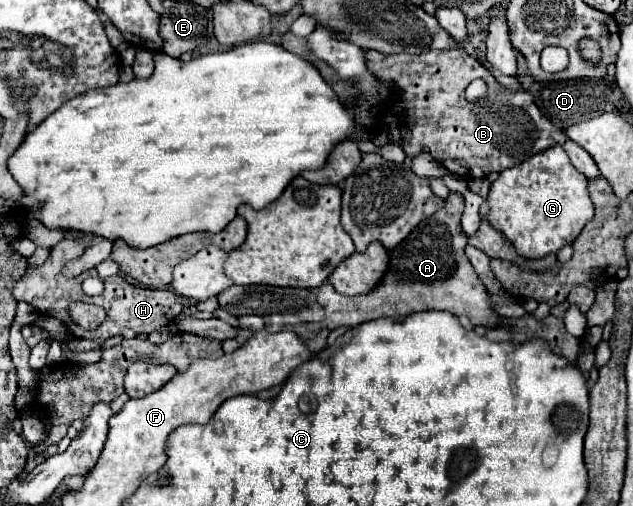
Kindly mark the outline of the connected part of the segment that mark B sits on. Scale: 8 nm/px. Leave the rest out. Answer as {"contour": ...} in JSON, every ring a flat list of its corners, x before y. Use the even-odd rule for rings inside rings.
{"contour":[[462,47,439,52,432,49,422,55,384,55,368,51,366,59,376,77,382,77,382,81,392,85,392,101,388,99,380,109,378,121,370,131,370,139,376,145,396,143,410,157,428,149,438,163,456,175,462,175,464,171,468,177,486,177,490,171,500,173,558,143,570,155,572,165,584,173,588,181,600,177,594,159,580,145,566,139,562,129,540,113,530,93,522,89,502,89,492,73],[478,77,488,83,488,93,476,103,468,103,464,99,464,89]]}

